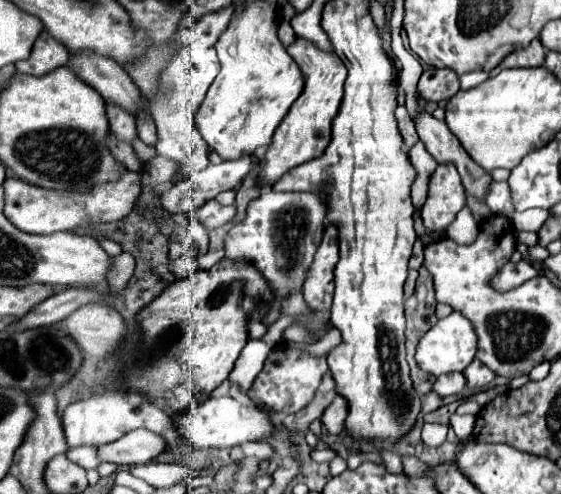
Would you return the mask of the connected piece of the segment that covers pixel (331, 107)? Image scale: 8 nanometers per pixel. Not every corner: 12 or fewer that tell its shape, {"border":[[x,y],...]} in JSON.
{"border":[[297,36],[303,94],[273,134],[261,186],[317,158],[345,82],[335,52]]}

